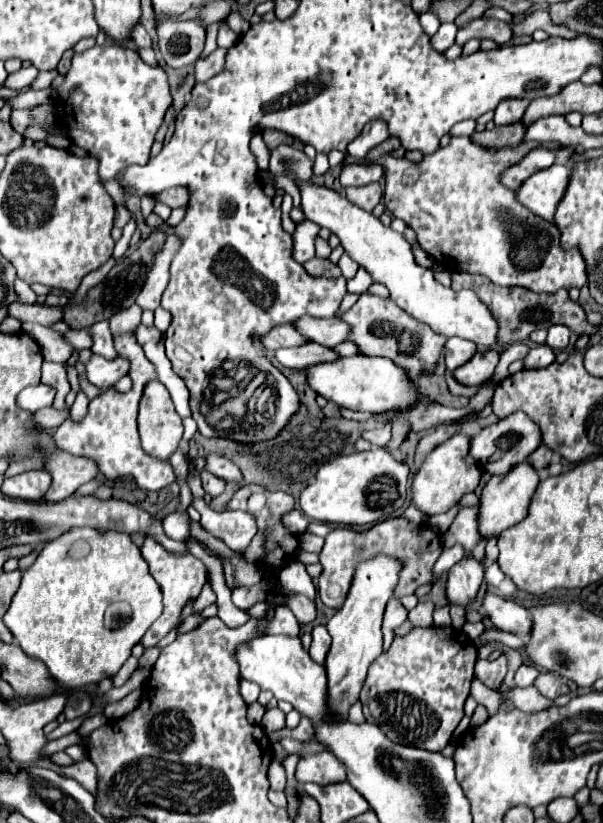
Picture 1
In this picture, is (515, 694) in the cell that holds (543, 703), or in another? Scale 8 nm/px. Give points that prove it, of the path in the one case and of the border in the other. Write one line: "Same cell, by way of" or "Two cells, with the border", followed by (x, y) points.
Same cell, by way of (530, 695)

